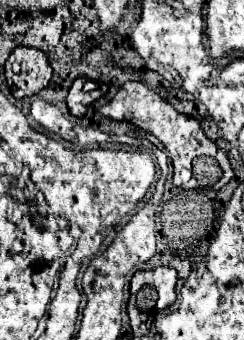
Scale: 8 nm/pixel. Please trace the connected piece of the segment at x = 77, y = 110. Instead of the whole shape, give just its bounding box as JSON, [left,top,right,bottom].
[66,78,100,116]

